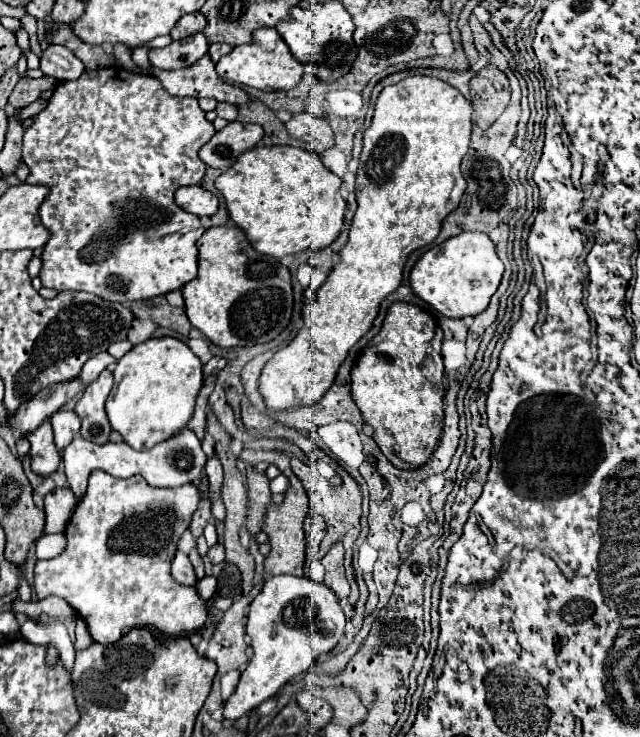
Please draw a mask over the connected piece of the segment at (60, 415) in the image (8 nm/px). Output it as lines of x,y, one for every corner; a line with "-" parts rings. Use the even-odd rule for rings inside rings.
58,410
52,418
52,428
54,428
54,444
58,450
64,450
74,436
80,430
80,420
74,412
66,412
66,410

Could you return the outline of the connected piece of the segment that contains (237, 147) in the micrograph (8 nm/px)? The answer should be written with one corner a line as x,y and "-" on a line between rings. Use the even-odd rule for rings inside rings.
230,122
226,128
216,132
216,136
206,142
200,150
198,156
204,164
220,170
228,170
234,160
254,148
262,140
264,132
262,126
258,124
242,124
242,122

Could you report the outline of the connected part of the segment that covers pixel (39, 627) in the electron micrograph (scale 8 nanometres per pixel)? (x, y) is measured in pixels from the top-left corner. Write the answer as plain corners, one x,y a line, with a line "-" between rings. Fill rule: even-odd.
26,620
24,626
20,628
22,636
32,642
32,644
42,644
42,646
54,646
62,658
62,664
72,670
74,666
74,644
68,636
66,626
60,620

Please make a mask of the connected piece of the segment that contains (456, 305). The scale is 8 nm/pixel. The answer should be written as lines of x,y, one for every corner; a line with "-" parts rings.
462,232
450,240
432,246
412,268
410,288
418,298
448,318
464,318
480,314
490,296
496,292
504,264
496,256
494,242
482,232

